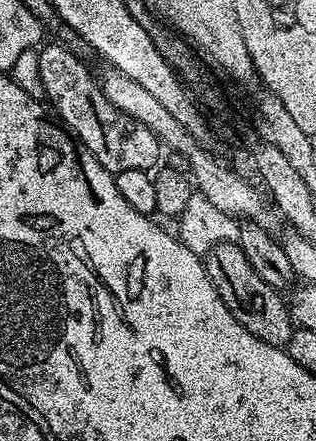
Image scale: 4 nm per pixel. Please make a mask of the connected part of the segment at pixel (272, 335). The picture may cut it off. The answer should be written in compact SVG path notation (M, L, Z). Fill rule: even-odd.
M220 243L209 250L203 262L219 297L223 297L223 305L231 309L235 321L247 329L259 341L267 341L267 345L288 348L295 330L295 324L289 313L289 304L283 298L282 292L276 287L267 285L251 269L251 261L247 261L247 253L243 253L240 243Z

